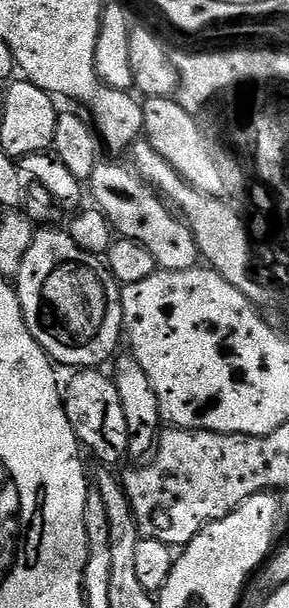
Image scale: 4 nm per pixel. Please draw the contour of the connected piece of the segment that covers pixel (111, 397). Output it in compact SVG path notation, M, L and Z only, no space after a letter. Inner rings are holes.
M77 369L72 372L69 384L63 387L63 402L67 421L77 435L77 441L86 452L89 451L101 462L101 465L113 465L129 455L127 445L127 421L123 414L123 405L119 401L112 378L104 375L101 369Z

